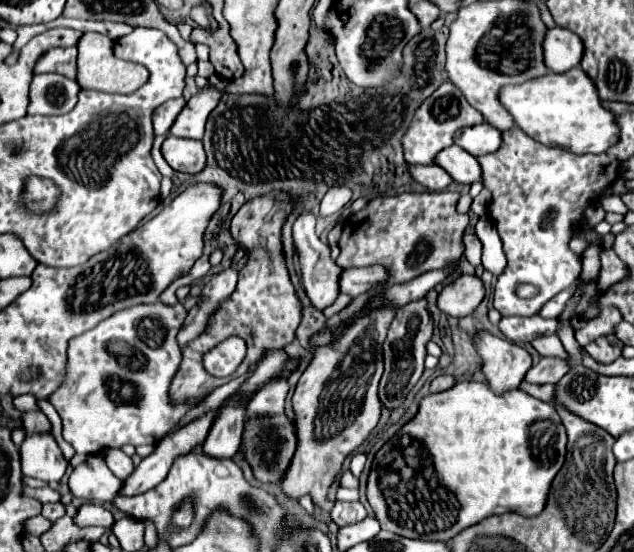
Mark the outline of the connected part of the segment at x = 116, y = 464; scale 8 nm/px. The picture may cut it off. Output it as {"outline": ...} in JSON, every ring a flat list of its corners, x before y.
{"outline":[[108,450,104,454,104,462,112,473,120,478,126,479,134,471,134,462,132,458,128,458,122,450]]}

